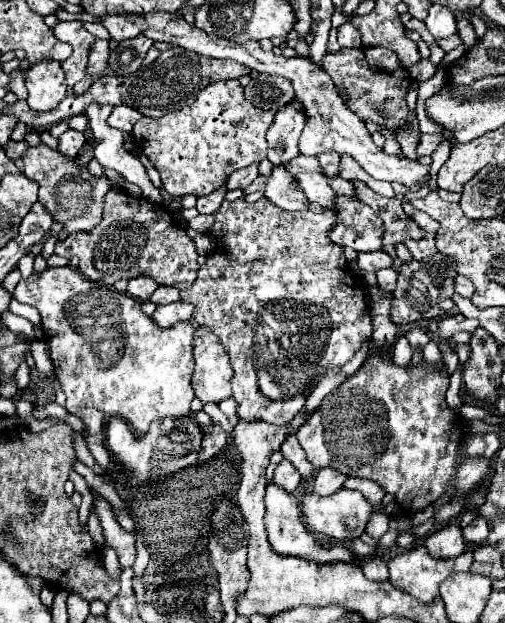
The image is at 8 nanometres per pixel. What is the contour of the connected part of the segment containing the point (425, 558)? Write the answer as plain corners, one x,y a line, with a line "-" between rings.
418,545
406,553
400,553
396,555
394,559
388,561
388,569
390,569
390,583
400,589
400,591
406,591
410,595
414,595
418,601
422,603
430,603
438,597
438,585
452,573
458,573
458,571
468,571
472,565
472,553
466,551
462,553
460,557
454,557
454,559
434,559
428,555
426,547
424,545

